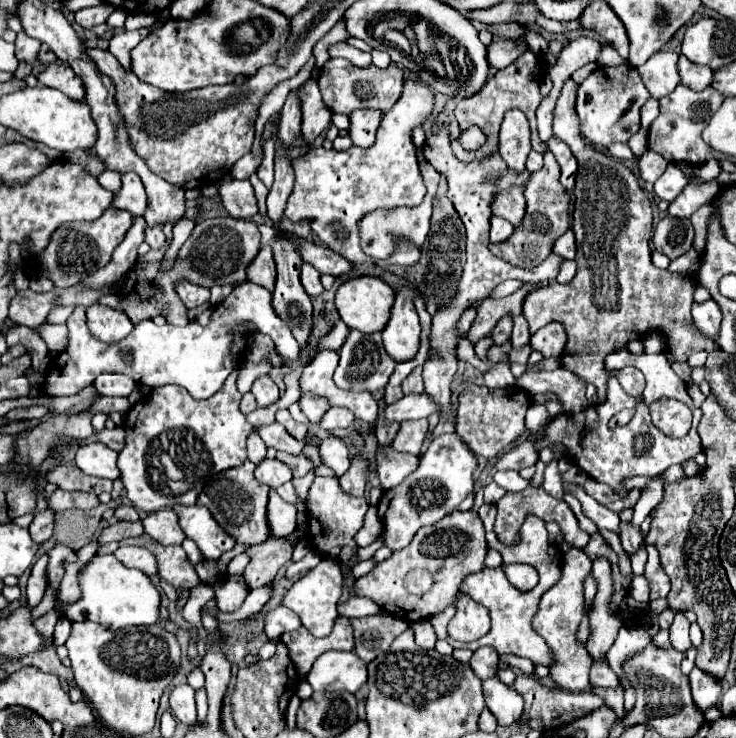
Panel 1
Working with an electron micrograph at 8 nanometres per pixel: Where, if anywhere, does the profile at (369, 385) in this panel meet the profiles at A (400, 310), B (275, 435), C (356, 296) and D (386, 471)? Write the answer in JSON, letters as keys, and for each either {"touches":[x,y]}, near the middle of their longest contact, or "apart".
{"A":{"touches":[385,349]},"B":"apart","C":{"touches":[363,332]},"D":"apart"}

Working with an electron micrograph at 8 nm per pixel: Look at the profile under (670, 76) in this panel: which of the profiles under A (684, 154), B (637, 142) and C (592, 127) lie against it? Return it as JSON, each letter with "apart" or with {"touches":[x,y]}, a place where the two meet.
{"A":{"touches":[671,92]},"B":"apart","C":{"touches":[643,82]}}

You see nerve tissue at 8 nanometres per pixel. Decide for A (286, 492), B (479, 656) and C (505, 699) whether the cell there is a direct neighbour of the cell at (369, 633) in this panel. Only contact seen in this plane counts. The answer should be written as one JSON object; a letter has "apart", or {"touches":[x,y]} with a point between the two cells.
{"A":"apart","B":"apart","C":"apart"}

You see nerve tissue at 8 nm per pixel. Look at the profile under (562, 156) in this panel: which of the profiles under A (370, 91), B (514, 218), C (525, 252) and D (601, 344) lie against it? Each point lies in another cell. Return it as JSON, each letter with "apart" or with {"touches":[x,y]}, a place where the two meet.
{"A":"apart","B":"apart","C":{"touches":[560,172]},"D":{"touches":[573,155]}}

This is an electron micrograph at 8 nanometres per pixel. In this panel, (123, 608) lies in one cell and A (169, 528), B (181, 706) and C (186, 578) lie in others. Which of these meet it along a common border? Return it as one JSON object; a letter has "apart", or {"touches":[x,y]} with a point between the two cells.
{"A":"apart","B":"apart","C":{"touches":[104,554]}}

